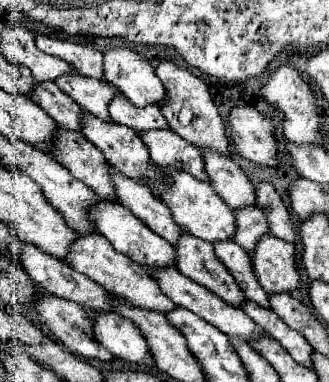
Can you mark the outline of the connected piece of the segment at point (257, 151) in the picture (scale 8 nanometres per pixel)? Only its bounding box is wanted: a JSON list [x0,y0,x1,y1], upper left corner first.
[229,106,277,166]

